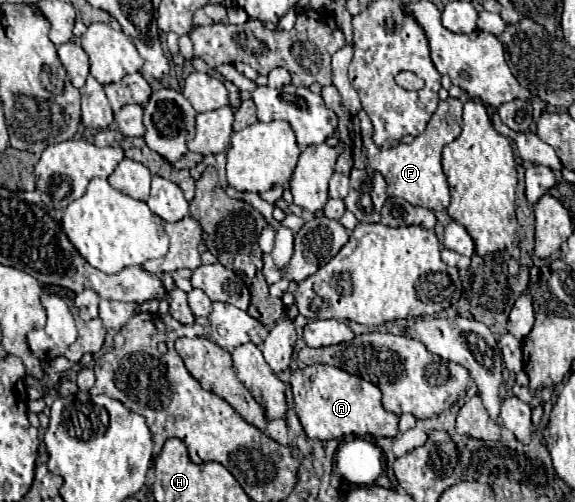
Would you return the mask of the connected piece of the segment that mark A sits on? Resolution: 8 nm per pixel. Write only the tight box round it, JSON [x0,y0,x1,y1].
[290,364,398,440]

